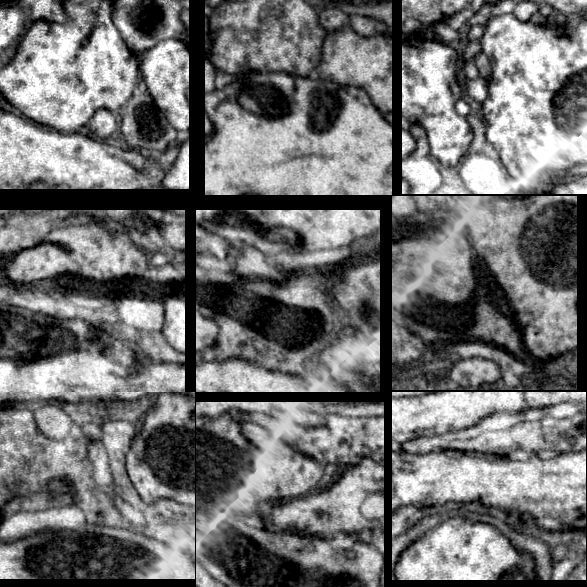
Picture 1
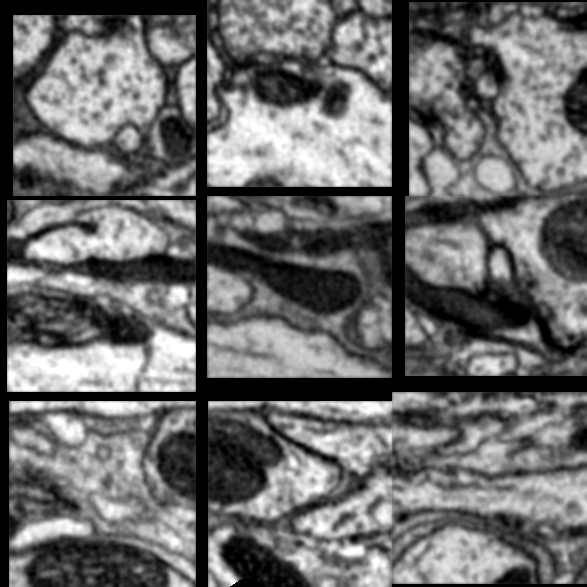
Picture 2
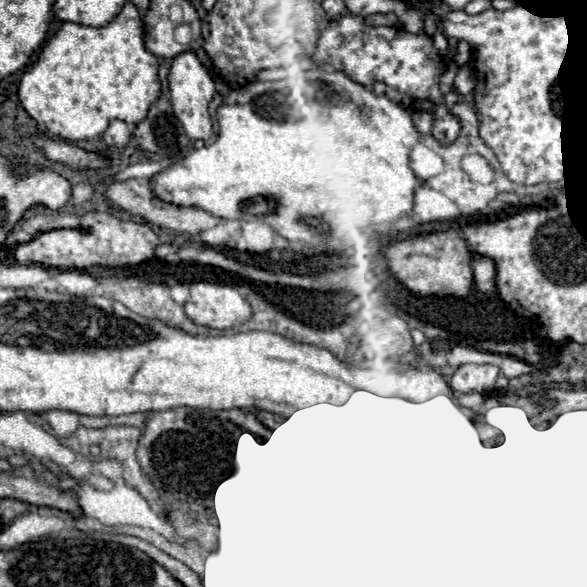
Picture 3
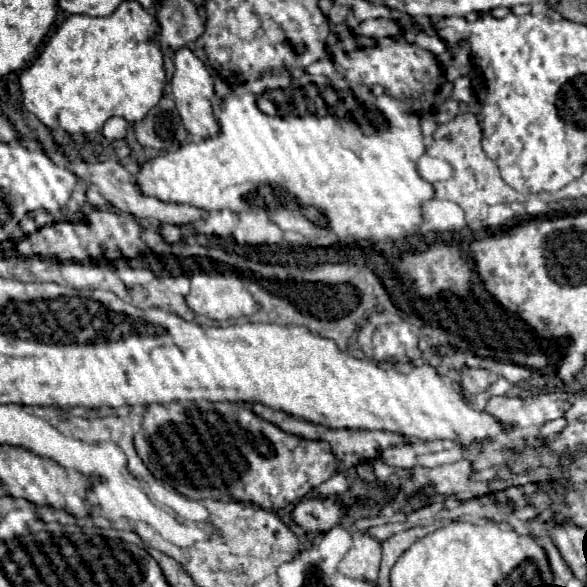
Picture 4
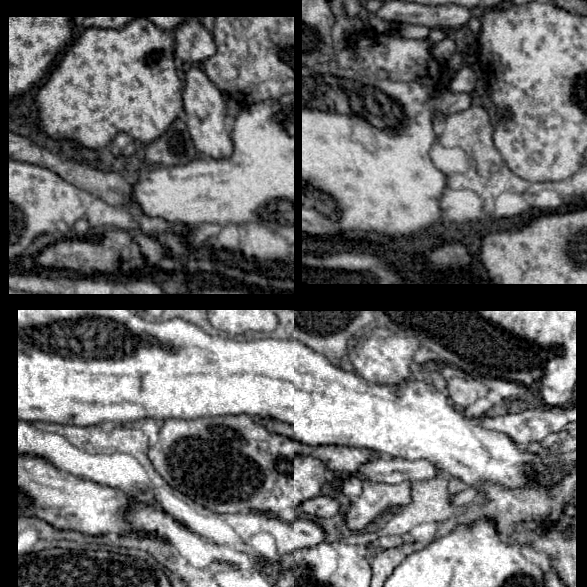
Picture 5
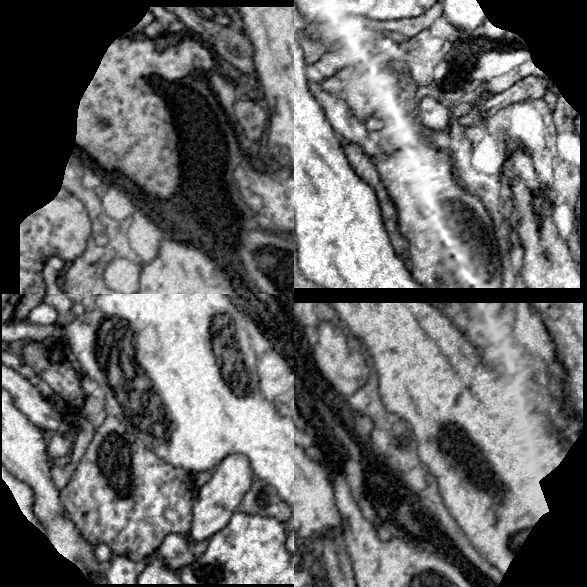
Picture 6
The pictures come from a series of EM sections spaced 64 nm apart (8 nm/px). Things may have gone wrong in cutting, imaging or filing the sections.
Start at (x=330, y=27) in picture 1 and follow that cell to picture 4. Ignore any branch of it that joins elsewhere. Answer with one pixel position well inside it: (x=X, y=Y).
(x=339, y=14)

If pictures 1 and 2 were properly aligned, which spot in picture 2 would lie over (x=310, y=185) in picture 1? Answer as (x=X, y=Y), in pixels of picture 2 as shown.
(x=318, y=169)

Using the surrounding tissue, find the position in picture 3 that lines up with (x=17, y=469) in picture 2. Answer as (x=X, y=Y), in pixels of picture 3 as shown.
(x=10, y=467)

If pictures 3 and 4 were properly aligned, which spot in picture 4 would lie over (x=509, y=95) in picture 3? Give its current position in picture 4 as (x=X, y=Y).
(x=511, y=102)

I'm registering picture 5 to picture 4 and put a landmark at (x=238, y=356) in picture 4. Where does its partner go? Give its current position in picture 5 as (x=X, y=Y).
(x=256, y=372)

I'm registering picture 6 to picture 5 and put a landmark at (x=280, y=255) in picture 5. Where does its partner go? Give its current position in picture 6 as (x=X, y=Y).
(x=274, y=352)

